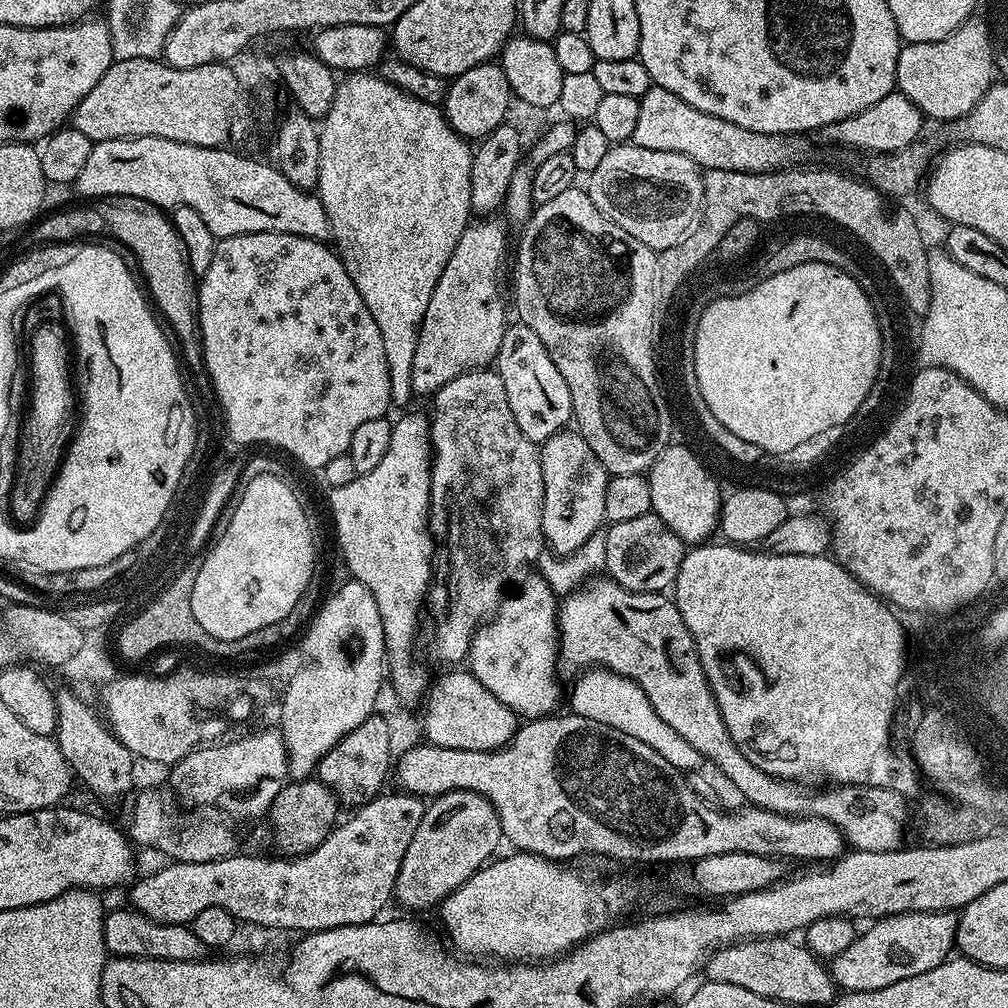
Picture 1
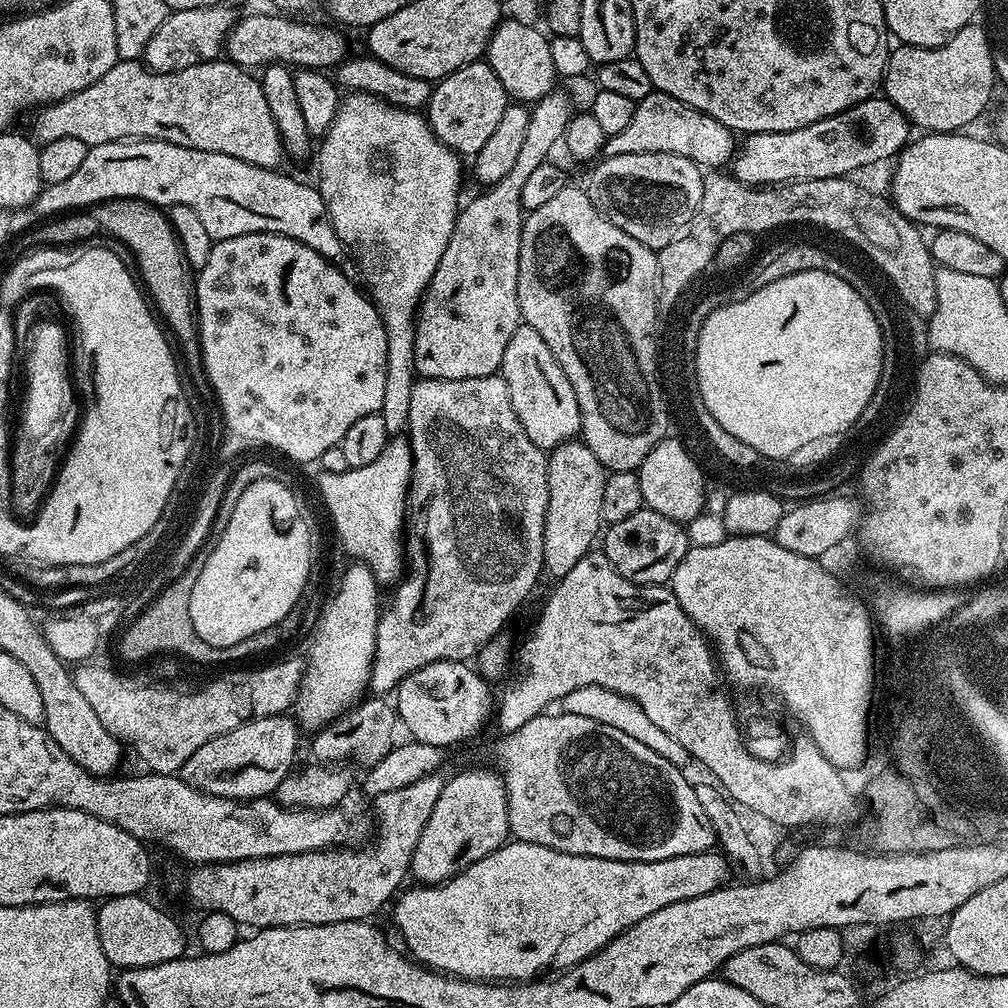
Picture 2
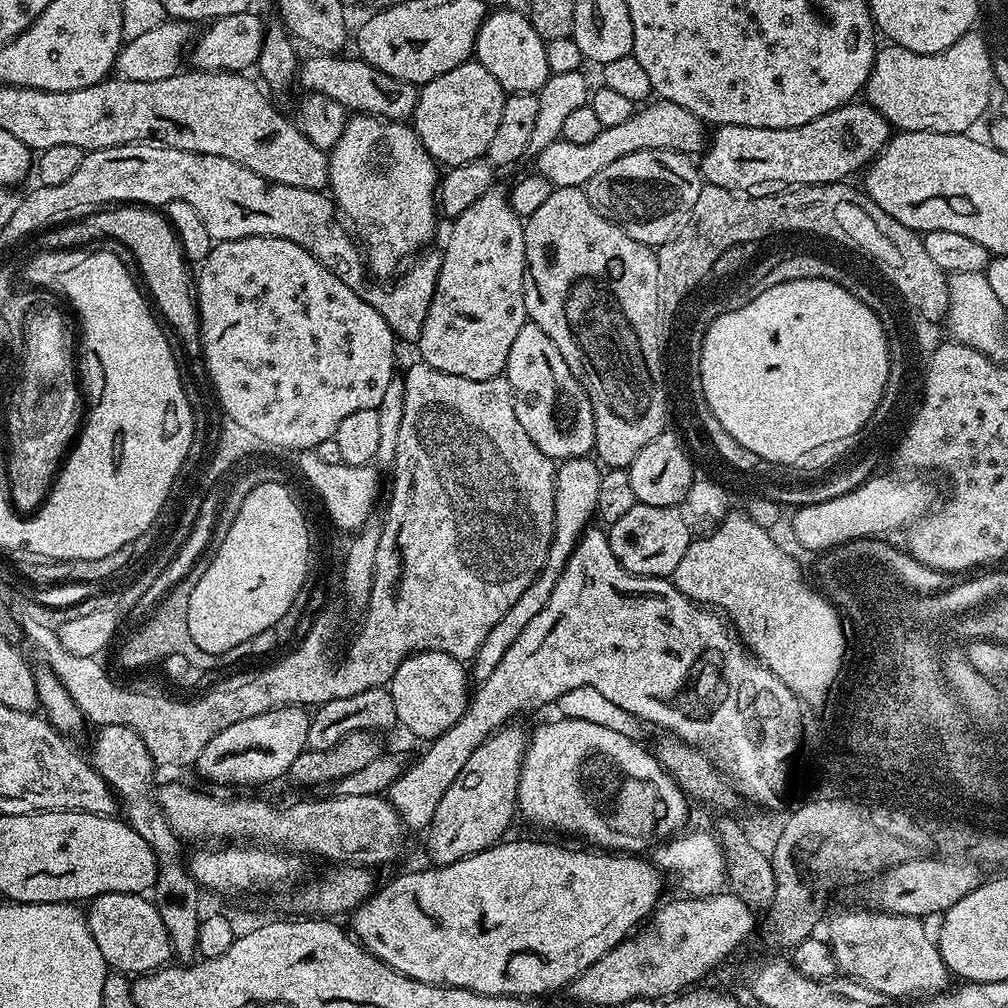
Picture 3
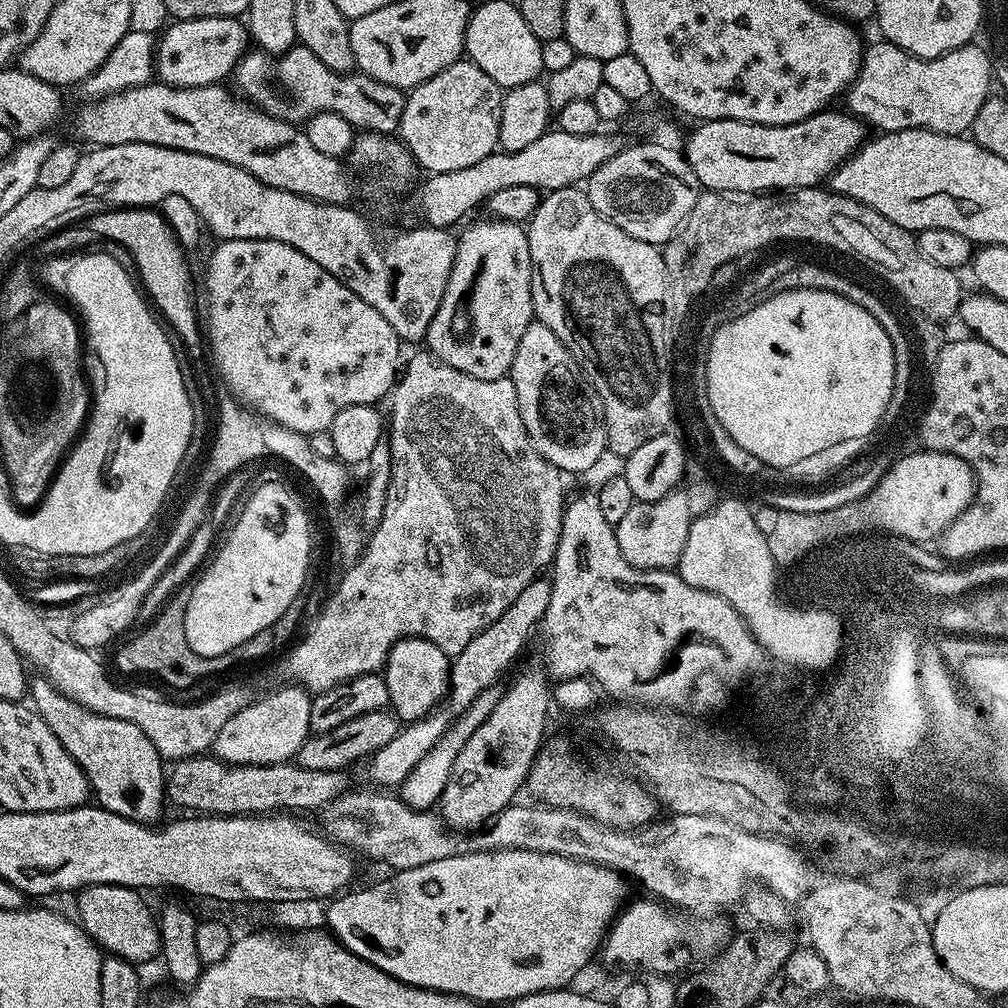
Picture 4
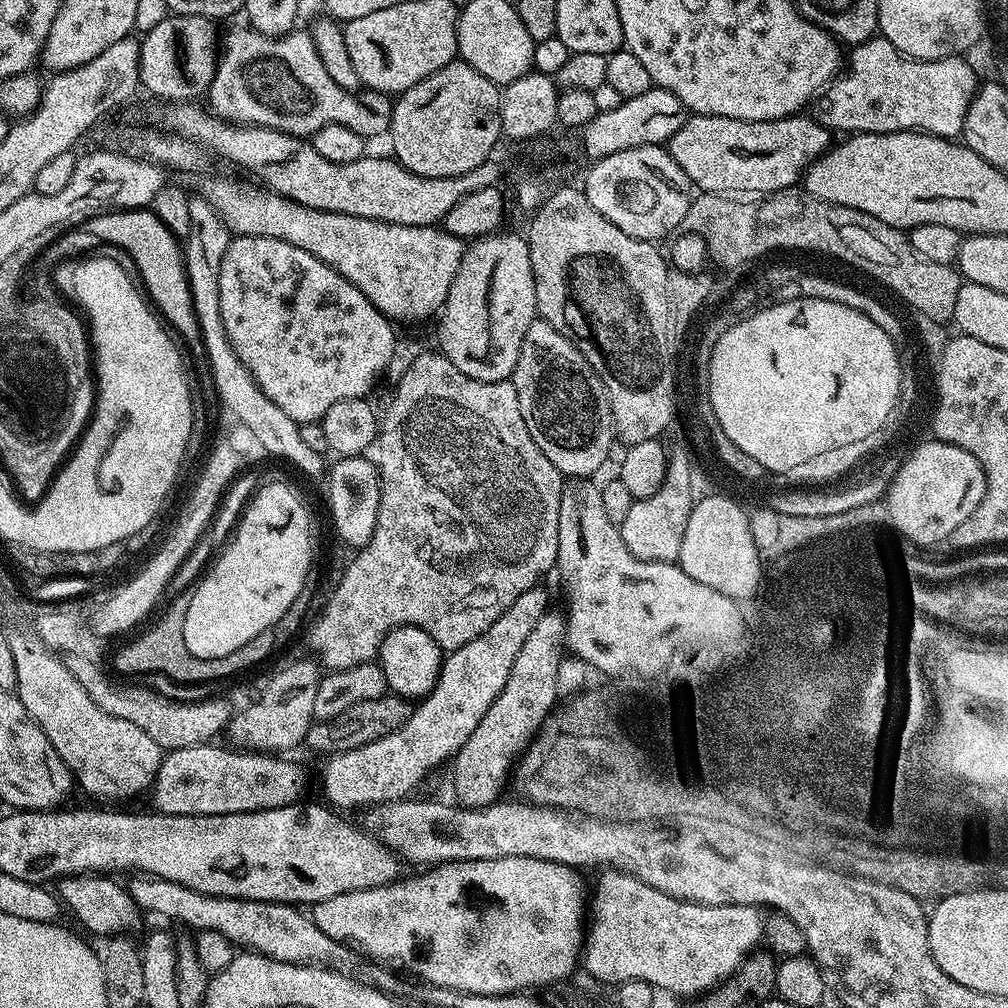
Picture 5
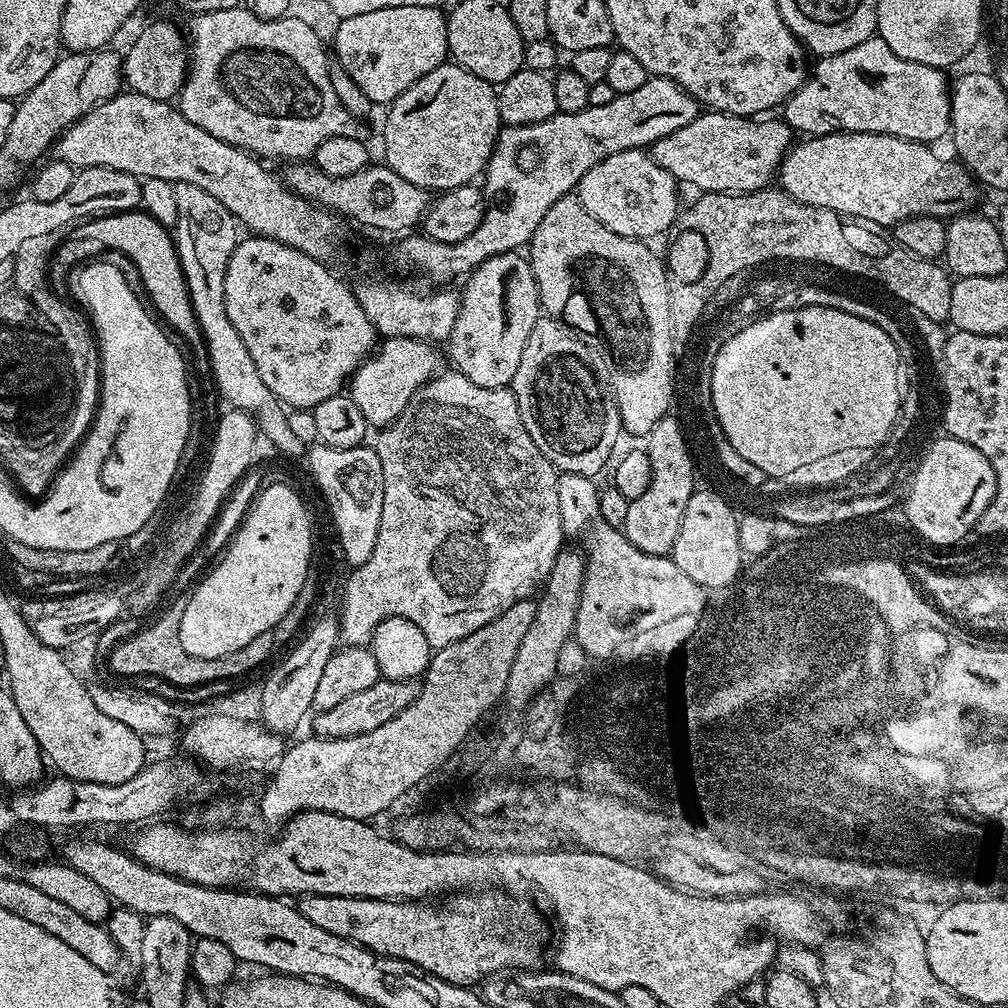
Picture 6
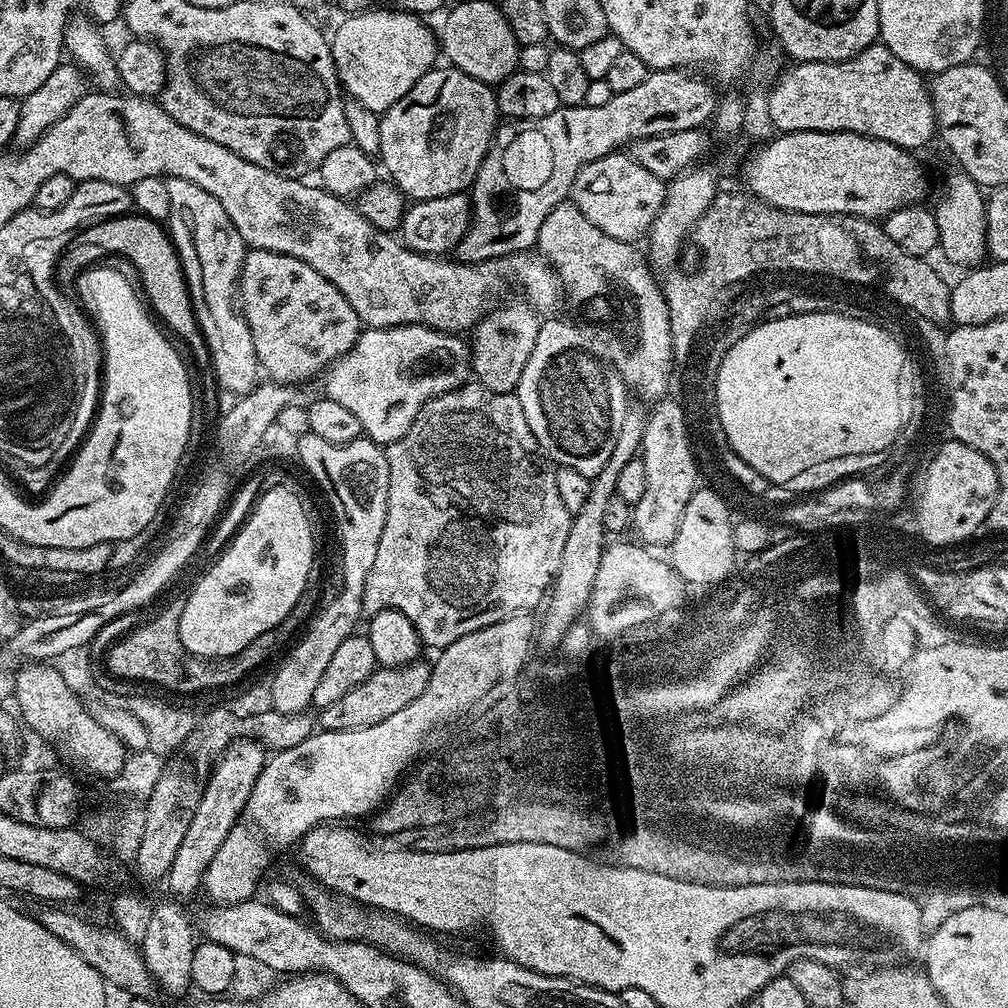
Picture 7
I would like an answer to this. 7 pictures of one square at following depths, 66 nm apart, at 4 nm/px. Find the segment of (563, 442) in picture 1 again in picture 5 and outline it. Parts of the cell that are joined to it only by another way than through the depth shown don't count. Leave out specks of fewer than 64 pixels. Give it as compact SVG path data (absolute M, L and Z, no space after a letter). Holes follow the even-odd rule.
M537 586L520 594L478 638L447 653L436 685L413 707L410 718L398 730L354 750L333 753L322 774L325 801L345 810L405 799L432 768L449 761L501 693L527 635L549 609L543 588Z

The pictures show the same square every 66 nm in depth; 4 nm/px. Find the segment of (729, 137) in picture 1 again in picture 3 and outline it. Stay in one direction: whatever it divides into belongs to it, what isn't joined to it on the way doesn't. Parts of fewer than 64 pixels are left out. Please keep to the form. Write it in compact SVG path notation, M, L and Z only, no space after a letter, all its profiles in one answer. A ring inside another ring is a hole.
M656 98L637 107L632 116L626 118L626 122L620 123L619 126L603 128L590 142L566 142L563 138L555 140L535 157L535 171L545 176L552 183L553 189L584 188L590 182L590 178L598 174L598 170L606 170L610 162L618 162L618 158L626 158L626 154L634 154L638 150L703 153L706 147L704 131L704 121L698 119L690 110L686 110L686 106L678 106L669 100Z

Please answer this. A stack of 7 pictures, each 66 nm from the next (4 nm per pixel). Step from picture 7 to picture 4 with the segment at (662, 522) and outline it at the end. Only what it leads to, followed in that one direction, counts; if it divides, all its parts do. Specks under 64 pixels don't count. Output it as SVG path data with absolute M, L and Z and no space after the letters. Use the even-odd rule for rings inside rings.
M677 490L658 498L654 502L635 503L622 522L615 524L618 550L622 550L622 558L630 562L630 566L642 570L672 570L682 558L682 550L686 546L686 538L690 534L690 526L694 515L691 512L690 498L684 490Z

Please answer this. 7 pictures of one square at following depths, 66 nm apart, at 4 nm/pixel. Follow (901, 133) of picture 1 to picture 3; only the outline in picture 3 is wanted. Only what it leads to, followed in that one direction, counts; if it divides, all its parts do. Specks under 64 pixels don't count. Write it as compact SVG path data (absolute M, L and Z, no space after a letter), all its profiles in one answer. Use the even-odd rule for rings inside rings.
M867 102L843 104L838 110L830 110L830 114L814 118L814 122L806 122L806 126L786 130L722 124L713 132L716 133L711 133L710 143L702 153L704 161L699 161L698 167L707 183L733 190L758 184L803 186L847 181L852 178L848 176L871 164L894 135L888 119Z

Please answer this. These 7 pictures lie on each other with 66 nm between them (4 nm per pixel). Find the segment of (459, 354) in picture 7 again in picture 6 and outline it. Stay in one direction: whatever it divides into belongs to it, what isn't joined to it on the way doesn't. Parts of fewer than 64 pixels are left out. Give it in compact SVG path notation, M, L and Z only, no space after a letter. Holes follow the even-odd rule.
M394 336L385 339L360 365L350 381L350 395L354 402L358 402L358 410L362 410L369 425L394 423L402 410L406 410L410 398L414 398L420 387L441 371L440 356L432 348L435 347L427 340Z

